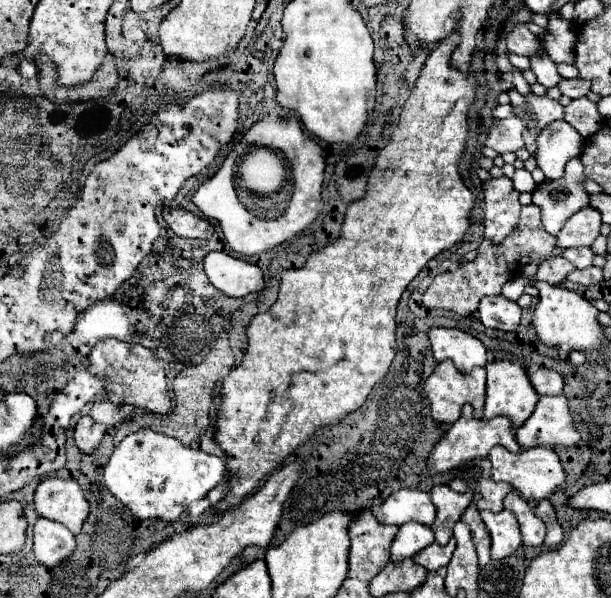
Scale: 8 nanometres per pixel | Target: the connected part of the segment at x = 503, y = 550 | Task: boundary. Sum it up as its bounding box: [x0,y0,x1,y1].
[482,510,522,560]

